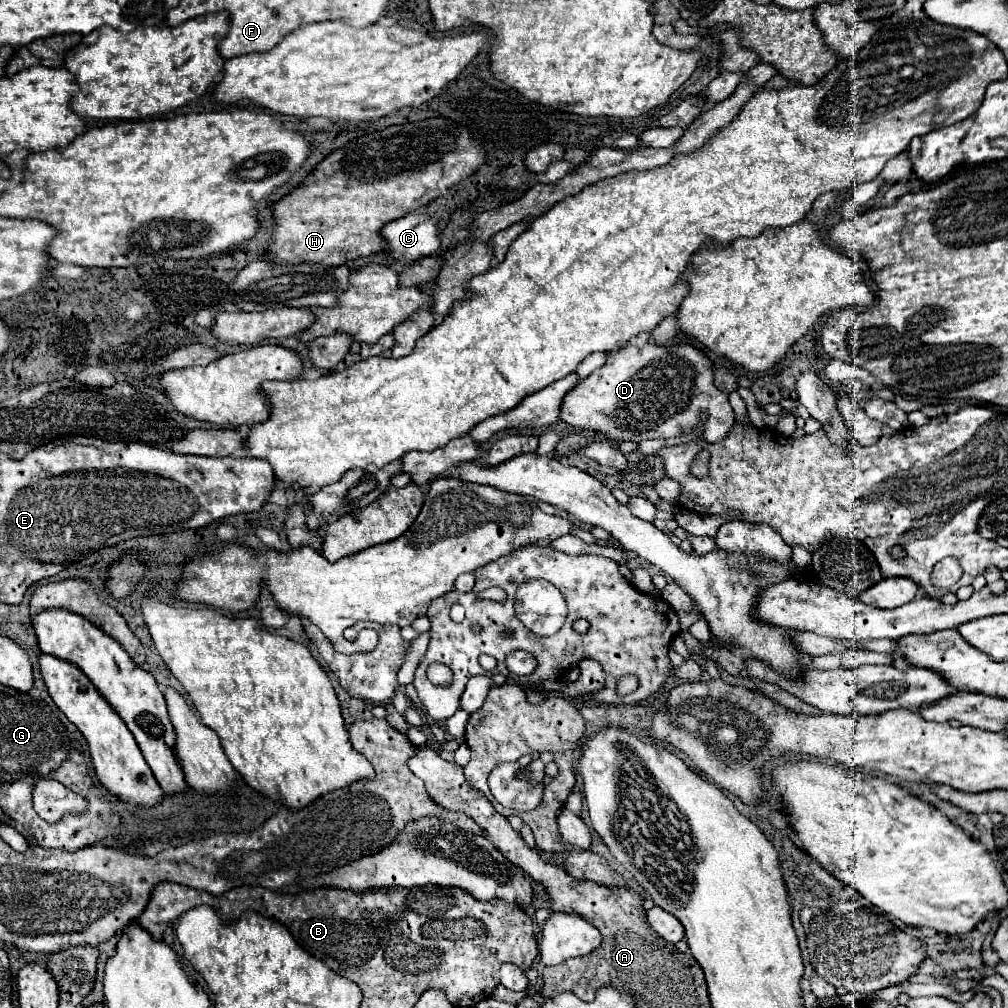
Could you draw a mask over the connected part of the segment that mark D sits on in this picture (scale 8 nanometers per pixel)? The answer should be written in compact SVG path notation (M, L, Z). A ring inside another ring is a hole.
M645 344L639 350L635 346L625 346L617 352L611 352L601 368L593 370L587 378L577 382L561 402L559 420L579 430L593 430L613 440L629 440L637 444L651 438L673 438L681 434L691 434L697 426L703 426L705 430L701 434L701 440L713 444L721 442L729 434L735 422L735 414L729 406L727 394L713 386L713 364L705 356L705 352L697 350L691 344L677 344L669 348ZM703 412L709 414L705 422L699 420Z

